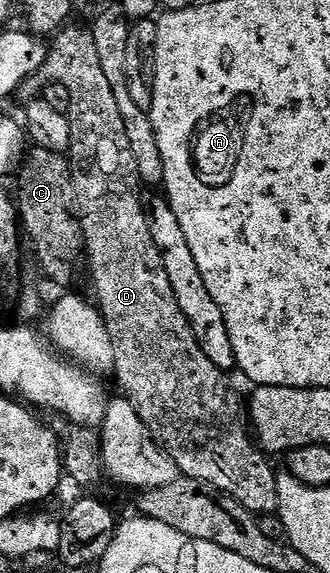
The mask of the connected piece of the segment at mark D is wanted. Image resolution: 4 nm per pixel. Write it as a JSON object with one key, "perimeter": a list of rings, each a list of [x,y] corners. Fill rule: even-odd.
{"perimeter":[[[75,24],[66,25],[56,33],[54,40],[50,43],[46,51],[46,58],[43,66],[36,71],[35,75],[28,76],[16,91],[16,97],[20,98],[20,103],[26,104],[33,100],[42,97],[45,89],[49,85],[61,85],[70,91],[72,105],[68,110],[68,118],[71,122],[71,146],[67,153],[69,158],[69,166],[73,169],[73,181],[75,182],[75,198],[77,199],[77,210],[81,222],[81,232],[85,235],[85,251],[87,253],[87,261],[89,260],[89,268],[93,271],[93,284],[97,287],[96,299],[99,301],[101,316],[105,320],[107,330],[111,334],[111,342],[115,350],[115,362],[113,363],[113,372],[117,380],[121,383],[124,399],[131,402],[131,406],[135,406],[135,410],[139,414],[139,418],[147,426],[147,430],[151,434],[153,441],[160,446],[161,451],[166,452],[175,462],[178,473],[182,477],[198,480],[199,482],[207,482],[211,486],[215,486],[221,492],[226,492],[231,498],[235,498],[235,502],[239,502],[246,510],[256,514],[258,517],[265,518],[265,515],[276,513],[279,506],[279,486],[277,478],[279,475],[278,469],[273,469],[273,464],[268,455],[262,452],[254,433],[251,431],[251,421],[249,418],[249,410],[247,407],[246,397],[240,396],[233,389],[233,384],[228,380],[226,369],[215,366],[215,362],[211,362],[211,358],[207,358],[207,354],[203,354],[203,350],[199,346],[199,342],[193,333],[193,327],[190,326],[189,320],[183,314],[183,310],[179,310],[179,302],[175,298],[175,290],[171,290],[171,278],[167,278],[167,270],[163,266],[163,258],[159,254],[159,250],[155,246],[155,238],[151,238],[147,234],[141,236],[129,236],[129,232],[144,233],[147,228],[145,221],[145,208],[141,205],[143,195],[143,185],[141,175],[139,174],[139,166],[135,162],[135,154],[131,154],[131,142],[127,142],[127,126],[123,122],[123,114],[119,111],[119,104],[115,99],[114,91],[111,90],[111,82],[103,75],[102,64],[99,62],[99,56],[94,44],[93,33],[90,29],[85,29],[75,26]]]}

